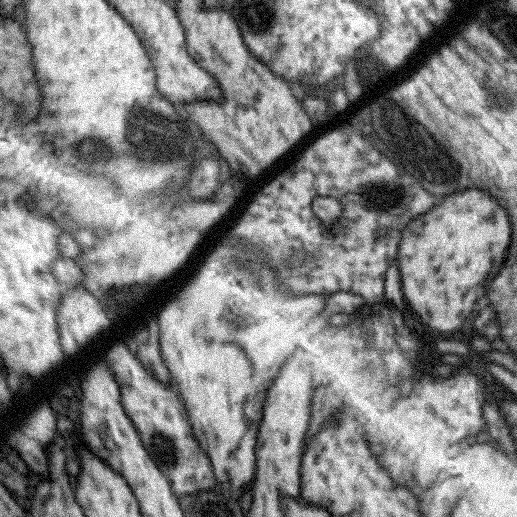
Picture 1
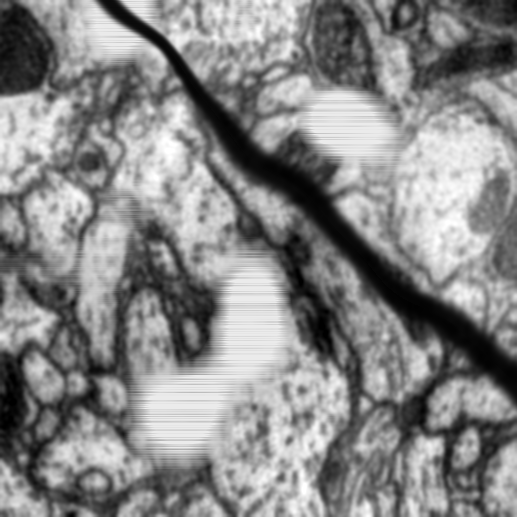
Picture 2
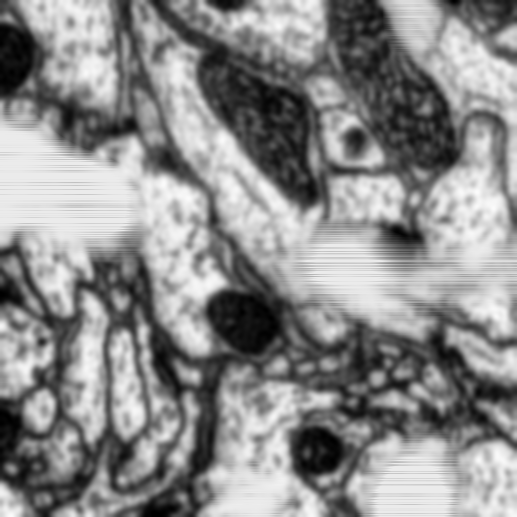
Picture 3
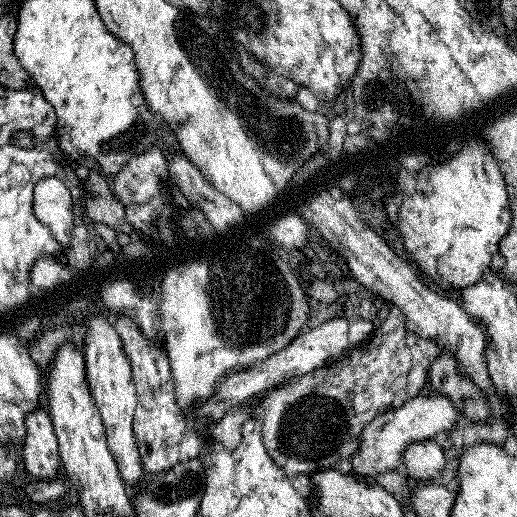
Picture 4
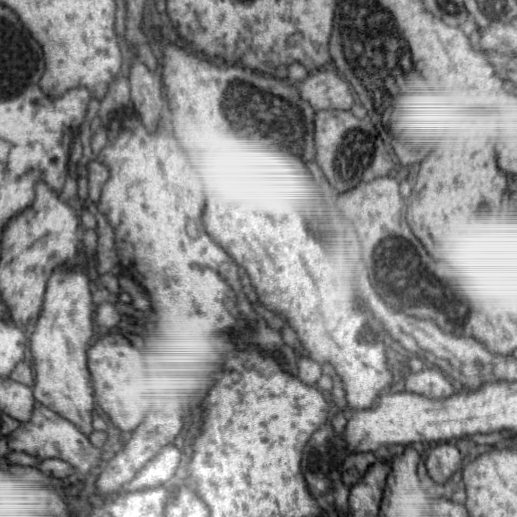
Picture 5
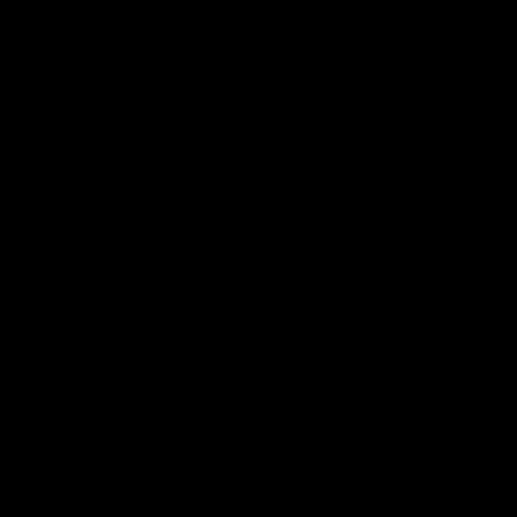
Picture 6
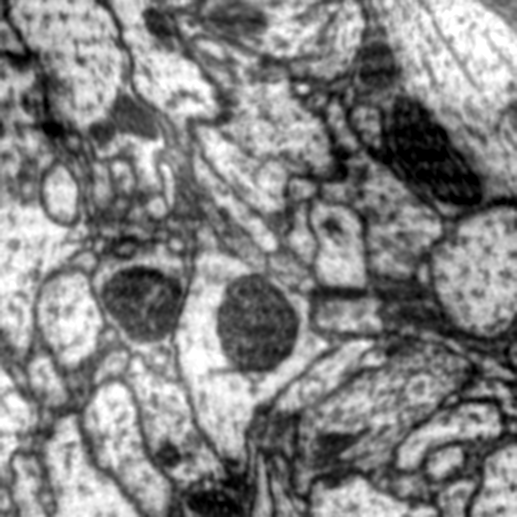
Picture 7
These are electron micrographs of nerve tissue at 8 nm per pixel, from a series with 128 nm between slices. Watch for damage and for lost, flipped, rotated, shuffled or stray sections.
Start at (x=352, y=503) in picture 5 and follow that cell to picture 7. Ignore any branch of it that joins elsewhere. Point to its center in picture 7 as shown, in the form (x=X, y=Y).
(x=473, y=422)

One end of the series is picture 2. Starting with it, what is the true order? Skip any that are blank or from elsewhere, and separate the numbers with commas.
2, 5, 3, 4, 7, 1

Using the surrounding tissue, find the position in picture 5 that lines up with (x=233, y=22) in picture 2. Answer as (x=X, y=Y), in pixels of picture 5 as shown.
(x=253, y=18)

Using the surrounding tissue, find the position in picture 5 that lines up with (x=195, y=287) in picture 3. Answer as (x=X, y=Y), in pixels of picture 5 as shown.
(x=213, y=312)

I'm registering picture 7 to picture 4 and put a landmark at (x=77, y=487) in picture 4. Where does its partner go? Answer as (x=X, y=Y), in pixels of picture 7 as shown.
(x=60, y=497)

